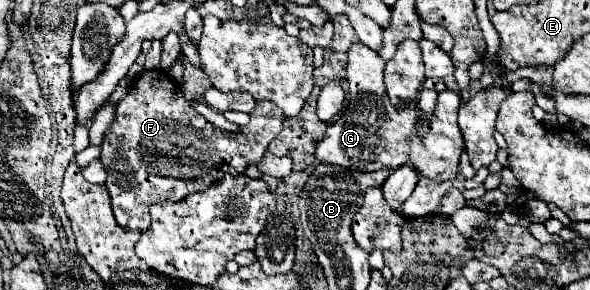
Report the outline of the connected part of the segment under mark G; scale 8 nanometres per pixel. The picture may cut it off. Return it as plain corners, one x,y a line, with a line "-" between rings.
362,41
352,43
348,49
348,83
350,83
350,103
348,109
340,115
338,121
334,121
332,125
328,125
324,139
320,141
320,145
316,147
316,159
322,163
330,163
330,165
340,165
346,169
356,169
356,171
378,171
378,169
396,169
404,163
412,163
420,177
428,177
434,181
444,181
444,179
454,179
458,175
458,163
460,163
460,155
464,151
464,139
462,139
462,131
458,127
458,107
461,105
461,97
458,93
446,89
438,95
438,105
436,105
436,113
430,121
430,125
424,125
420,121
420,111
416,105
412,105
412,109
396,109
386,95
384,89
384,79
382,79
382,67
384,61
380,61
380,55
376,51
372,51
368,45
364,45

